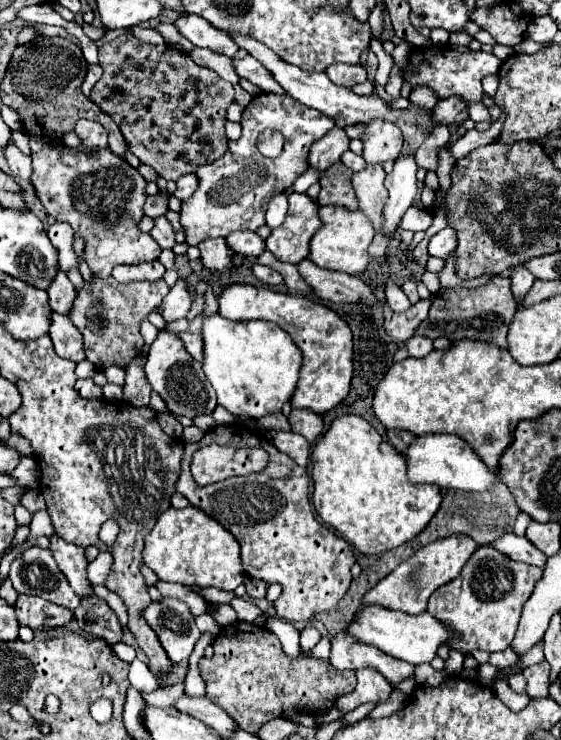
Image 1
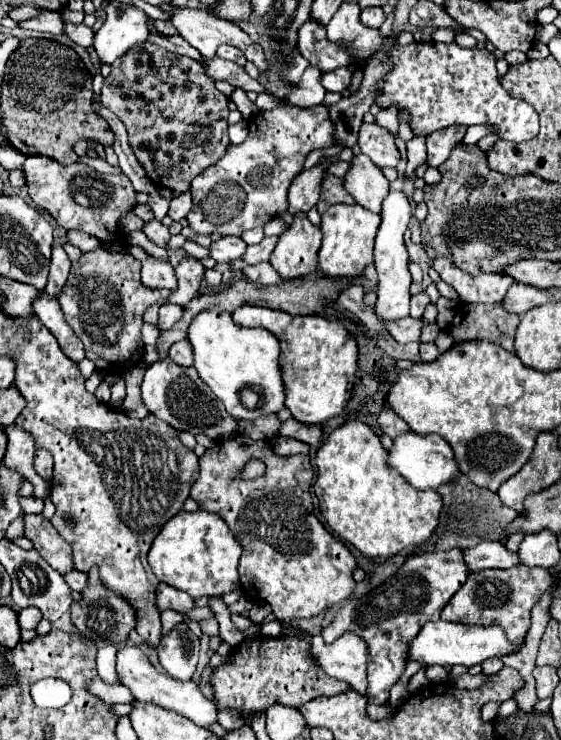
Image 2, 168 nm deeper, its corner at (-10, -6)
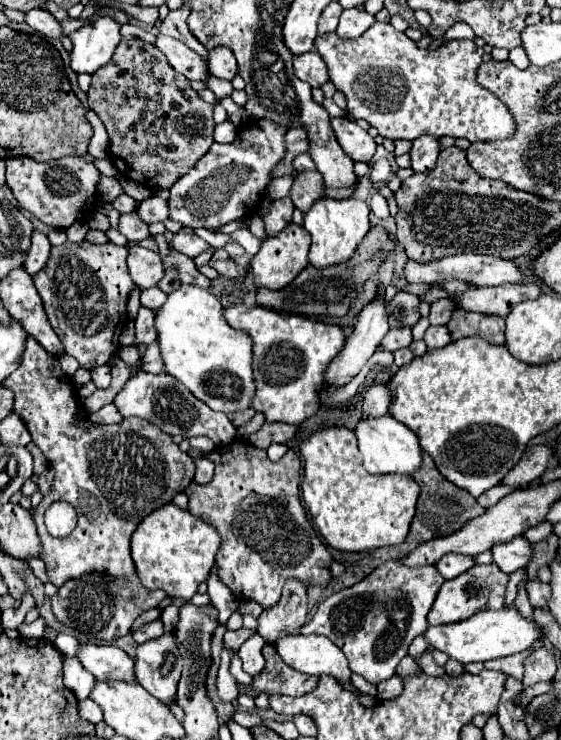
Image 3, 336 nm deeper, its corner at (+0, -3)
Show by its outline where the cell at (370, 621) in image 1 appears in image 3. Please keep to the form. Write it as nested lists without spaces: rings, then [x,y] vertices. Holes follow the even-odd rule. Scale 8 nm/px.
[[[502,608],[502,610],[480,610],[478,614],[474,614],[474,618],[456,624],[430,626],[426,630],[426,638],[430,640],[430,646],[446,652],[450,658],[462,664],[468,664],[468,662],[486,662],[492,658],[504,658],[510,654],[524,652],[536,640],[544,638],[544,630],[534,620],[520,616],[516,608]]]

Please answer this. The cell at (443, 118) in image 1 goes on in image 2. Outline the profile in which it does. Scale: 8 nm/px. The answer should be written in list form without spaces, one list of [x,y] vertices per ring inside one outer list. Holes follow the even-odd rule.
[[[450,125],[448,129],[440,129],[440,131],[436,131],[436,133],[430,133],[430,135],[426,137],[428,165],[430,165],[430,167],[442,165],[442,163],[450,157],[452,149],[454,149],[458,143],[462,143],[464,135],[466,135],[464,125],[456,125],[456,127]]]

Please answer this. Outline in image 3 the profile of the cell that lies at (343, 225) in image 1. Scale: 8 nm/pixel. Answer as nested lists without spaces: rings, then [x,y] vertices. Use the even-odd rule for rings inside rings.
[[[322,198],[314,202],[314,206],[304,214],[304,230],[312,238],[310,252],[308,252],[310,264],[314,268],[324,268],[338,262],[346,262],[354,254],[354,250],[358,248],[366,232],[370,230],[368,214],[370,214],[368,204],[356,198],[346,198],[346,200]]]

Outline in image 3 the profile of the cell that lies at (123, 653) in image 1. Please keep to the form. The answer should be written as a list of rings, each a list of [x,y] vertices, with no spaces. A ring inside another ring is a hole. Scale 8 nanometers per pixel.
[[[84,642],[76,658],[98,680],[124,680],[134,682],[134,660],[120,648],[108,644]]]

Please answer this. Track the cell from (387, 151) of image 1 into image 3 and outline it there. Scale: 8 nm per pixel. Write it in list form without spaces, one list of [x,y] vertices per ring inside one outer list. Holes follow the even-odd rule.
[[[332,118],[330,124],[334,128],[338,144],[354,162],[370,162],[376,152],[376,144],[364,128],[348,118]]]

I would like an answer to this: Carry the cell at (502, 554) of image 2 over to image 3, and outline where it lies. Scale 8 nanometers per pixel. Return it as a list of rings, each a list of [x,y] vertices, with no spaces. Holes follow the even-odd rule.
[[[446,554],[444,558],[440,558],[440,562],[436,564],[436,570],[440,572],[440,576],[444,580],[450,580],[450,578],[456,578],[460,576],[462,572],[466,572],[468,568],[474,566],[474,560],[472,556],[460,556],[460,554]]]

